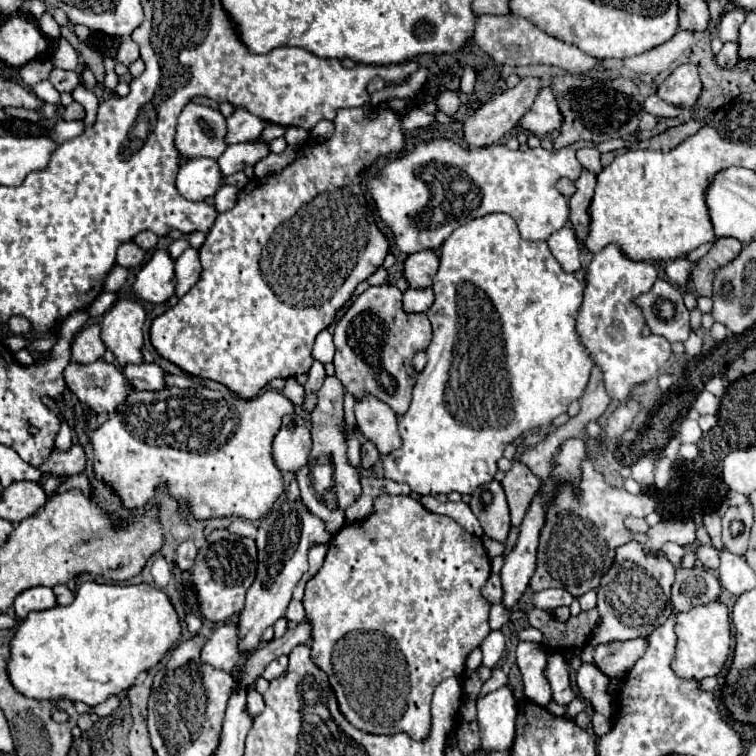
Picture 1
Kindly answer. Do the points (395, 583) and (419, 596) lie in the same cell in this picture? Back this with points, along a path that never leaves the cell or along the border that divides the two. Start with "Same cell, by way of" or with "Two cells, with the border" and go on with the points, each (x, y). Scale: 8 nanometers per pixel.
Same cell, by way of (410, 594)

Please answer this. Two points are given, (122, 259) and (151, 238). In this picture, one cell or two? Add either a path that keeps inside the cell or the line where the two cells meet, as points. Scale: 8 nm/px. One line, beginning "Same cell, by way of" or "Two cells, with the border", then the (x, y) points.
Two cells, with the border (133, 240), (135, 243), (137, 243), (137, 245), (139, 245), (139, 247), (141, 247), (141, 249), (144, 249), (144, 252), (148, 254)

